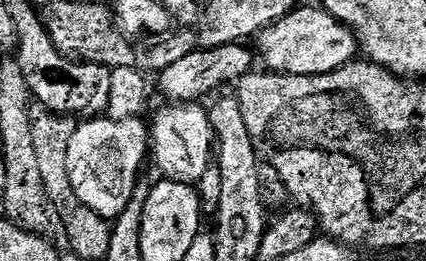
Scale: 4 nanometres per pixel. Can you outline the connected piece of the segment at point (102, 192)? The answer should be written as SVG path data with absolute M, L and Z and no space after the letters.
M139 117L120 120L94 118L77 125L68 148L70 185L82 204L105 216L122 211L140 170L138 163L150 150L150 130Z

